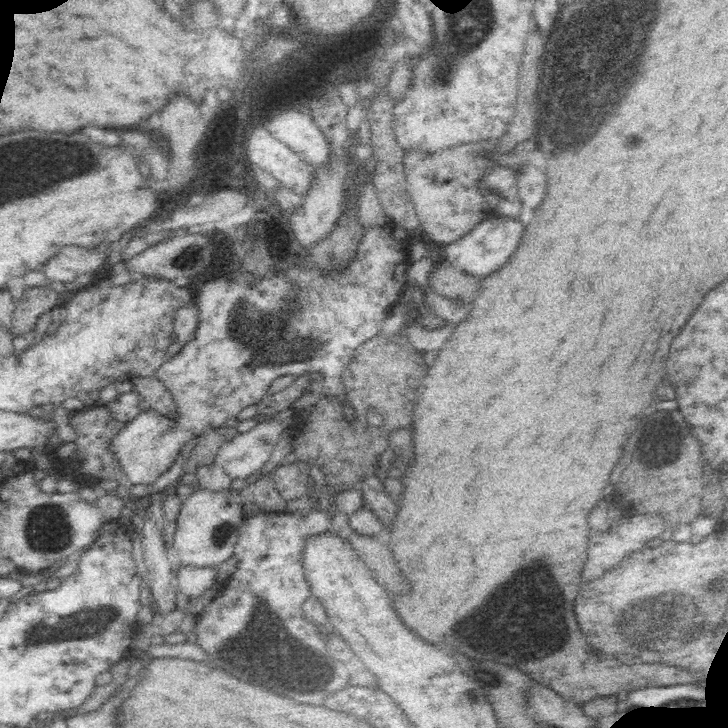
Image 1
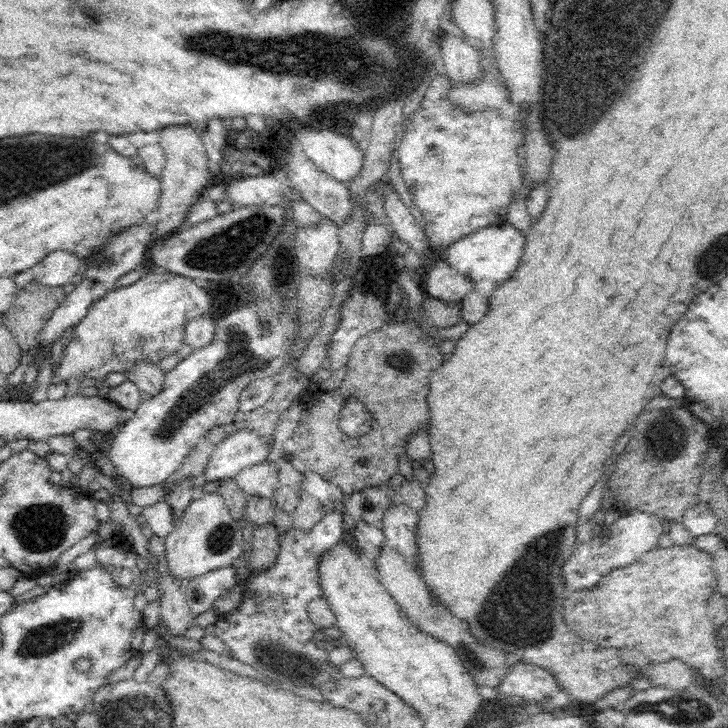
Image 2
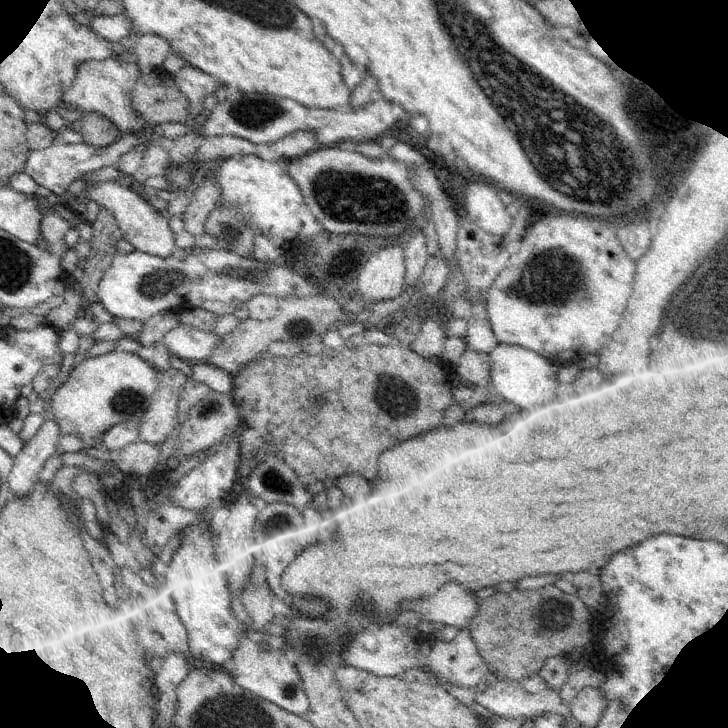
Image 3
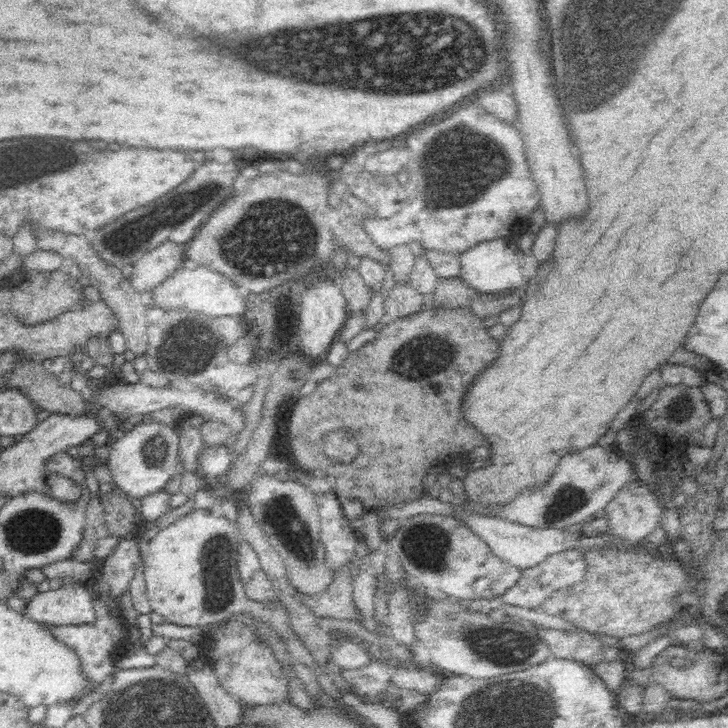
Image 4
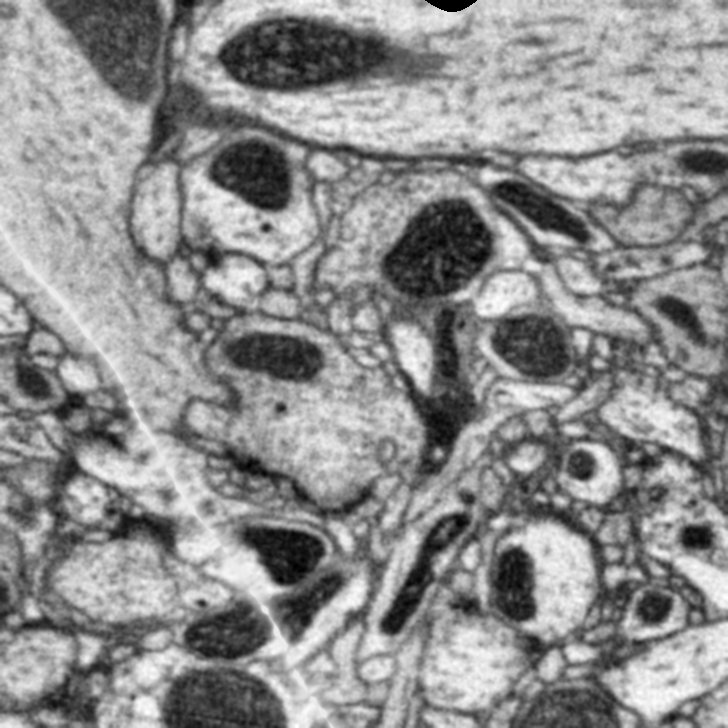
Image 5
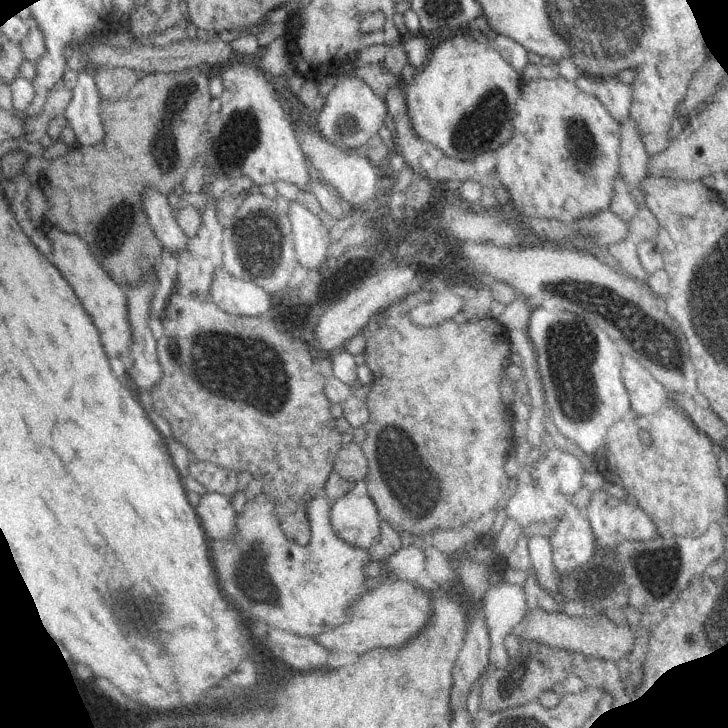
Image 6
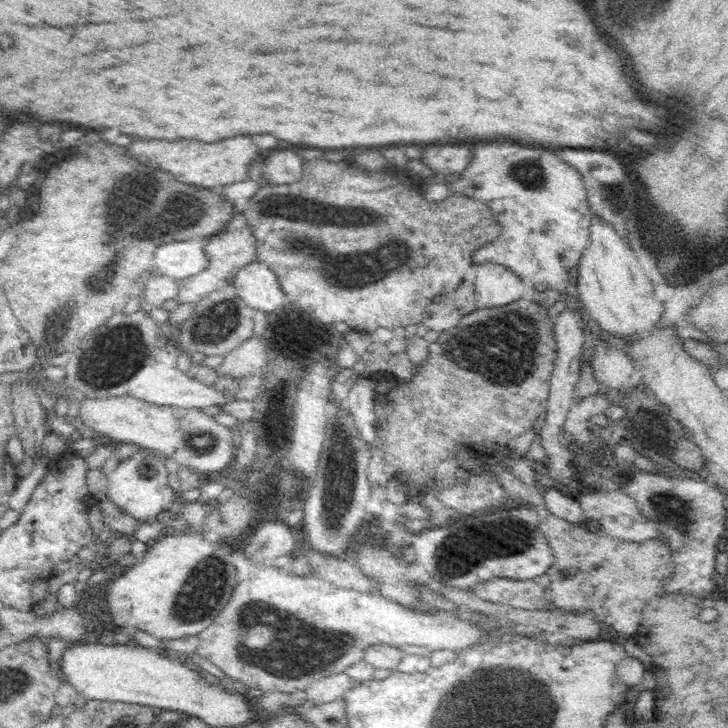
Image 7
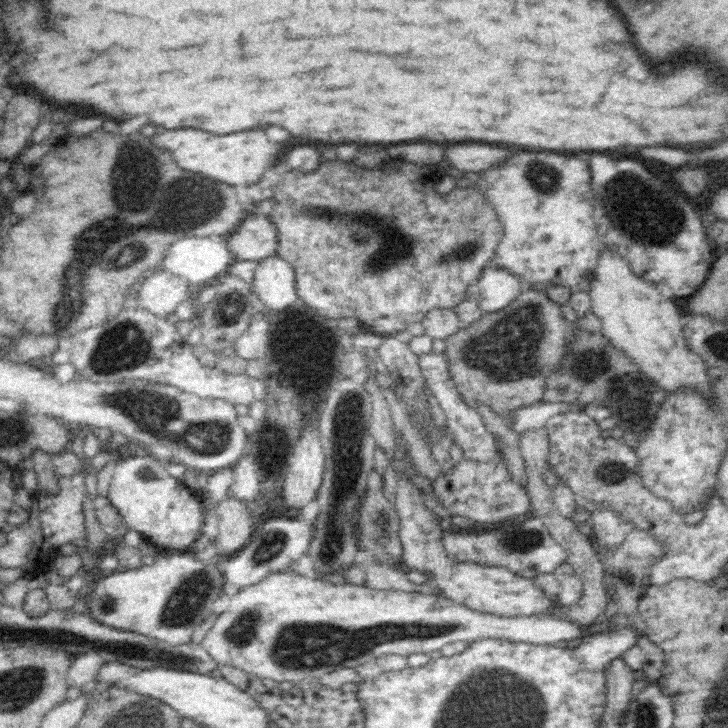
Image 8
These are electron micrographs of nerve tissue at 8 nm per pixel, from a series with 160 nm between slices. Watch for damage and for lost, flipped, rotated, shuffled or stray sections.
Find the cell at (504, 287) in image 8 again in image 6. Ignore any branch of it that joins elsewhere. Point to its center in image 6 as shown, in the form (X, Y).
(357, 521)

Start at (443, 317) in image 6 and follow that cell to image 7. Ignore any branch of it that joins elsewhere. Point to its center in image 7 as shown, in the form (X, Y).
(361, 402)

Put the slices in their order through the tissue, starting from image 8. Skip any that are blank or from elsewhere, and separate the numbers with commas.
8, 7, 6, 5, 4, 3, 2, 1

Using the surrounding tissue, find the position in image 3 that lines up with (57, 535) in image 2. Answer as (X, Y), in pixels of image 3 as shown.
(16, 285)

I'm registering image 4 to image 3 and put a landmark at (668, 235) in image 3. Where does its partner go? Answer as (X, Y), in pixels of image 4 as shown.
(504, 58)

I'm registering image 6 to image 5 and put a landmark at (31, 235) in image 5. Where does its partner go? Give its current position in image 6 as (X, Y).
(410, 722)

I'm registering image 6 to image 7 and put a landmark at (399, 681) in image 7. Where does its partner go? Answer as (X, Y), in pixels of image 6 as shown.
(657, 240)

